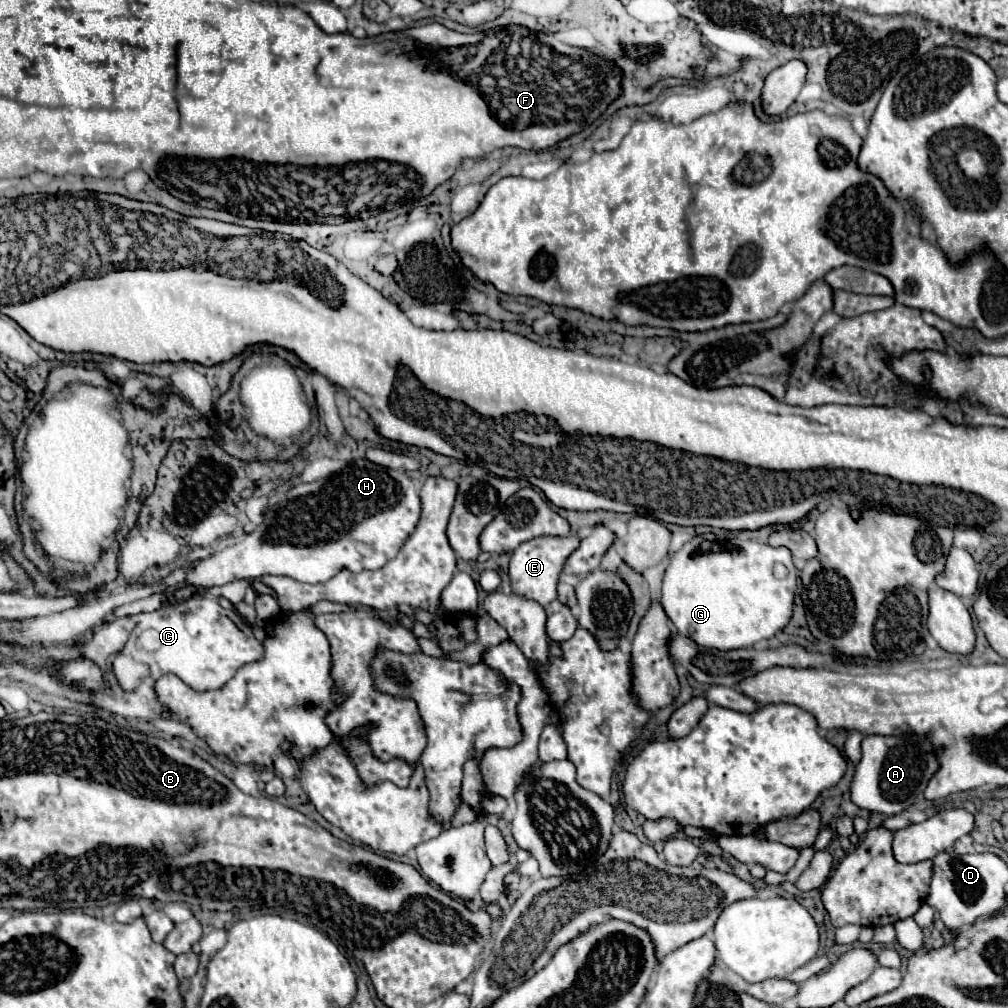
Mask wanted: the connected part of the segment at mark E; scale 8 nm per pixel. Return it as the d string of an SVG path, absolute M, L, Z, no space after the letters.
M575 533L567 537L535 537L527 543L521 543L513 553L511 553L511 563L509 563L509 579L511 579L511 589L527 599L535 599L543 607L547 607L555 597L557 597L557 579L563 569L565 559L579 547L579 537Z

